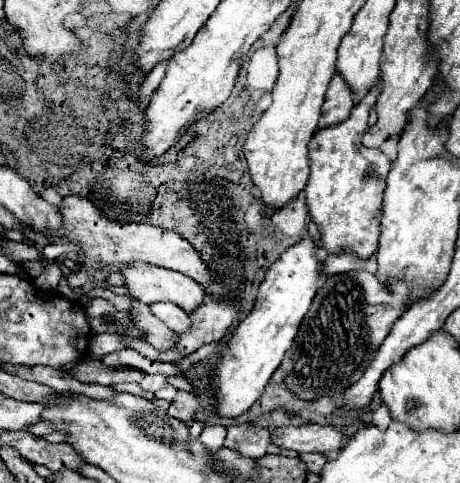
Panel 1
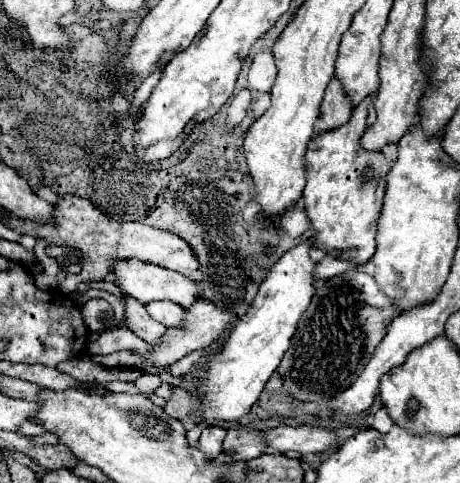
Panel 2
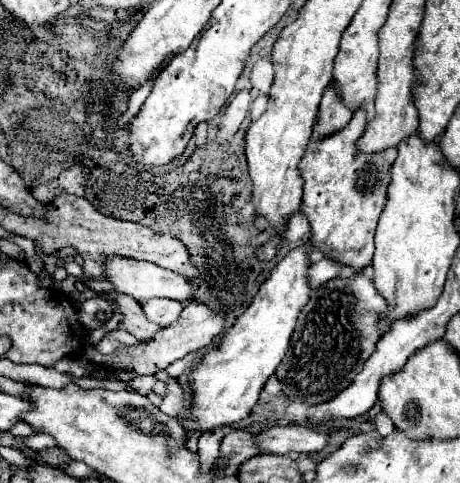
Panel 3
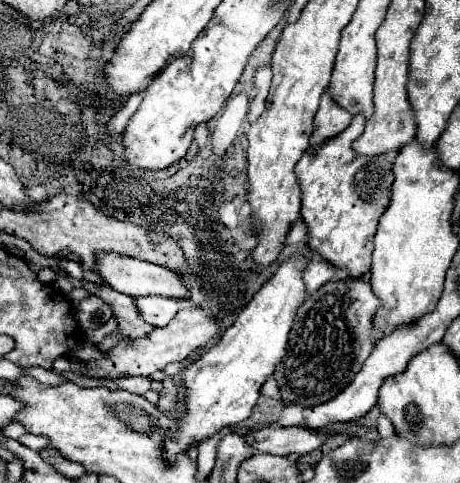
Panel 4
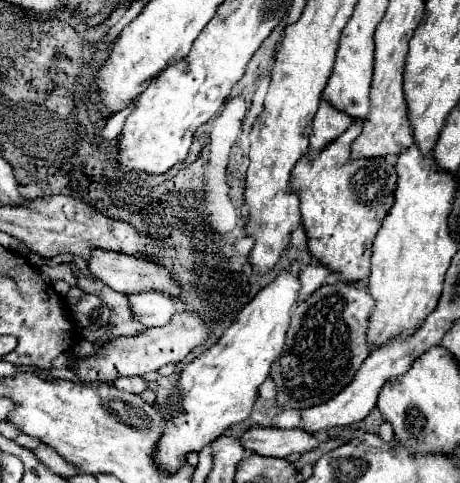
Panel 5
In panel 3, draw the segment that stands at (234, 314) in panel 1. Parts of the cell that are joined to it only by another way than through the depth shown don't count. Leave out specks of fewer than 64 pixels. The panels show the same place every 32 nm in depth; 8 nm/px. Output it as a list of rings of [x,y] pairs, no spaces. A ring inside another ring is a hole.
[[[192,302],[182,310],[182,316],[178,320],[178,324],[172,324],[168,328],[164,328],[160,332],[160,336],[156,336],[156,340],[152,342],[144,342],[142,346],[132,346],[132,348],[120,348],[118,360],[114,366],[102,366],[108,370],[128,370],[128,372],[136,372],[136,374],[154,374],[158,370],[164,370],[168,364],[184,358],[186,354],[194,352],[194,350],[202,350],[206,348],[218,334],[222,334],[224,330],[224,322],[226,316],[208,308],[202,302]]]

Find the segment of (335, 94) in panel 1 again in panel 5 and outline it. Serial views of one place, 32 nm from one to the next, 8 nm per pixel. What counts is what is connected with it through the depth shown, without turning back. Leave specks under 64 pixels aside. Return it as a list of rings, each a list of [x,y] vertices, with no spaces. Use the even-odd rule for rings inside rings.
[[[322,98],[320,108],[314,116],[310,150],[318,152],[320,148],[324,148],[324,144],[328,144],[328,140],[334,140],[336,136],[340,136],[340,132],[344,132],[348,128],[348,124],[352,124],[352,116],[334,108],[326,98]]]

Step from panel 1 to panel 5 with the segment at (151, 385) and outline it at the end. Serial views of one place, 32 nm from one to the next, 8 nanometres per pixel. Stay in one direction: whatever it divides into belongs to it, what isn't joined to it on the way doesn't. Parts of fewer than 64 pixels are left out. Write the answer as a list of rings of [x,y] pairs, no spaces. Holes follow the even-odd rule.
[[[120,376],[114,380],[114,386],[120,390],[126,390],[126,392],[132,392],[132,394],[142,394],[148,388],[148,382],[140,376],[132,376],[132,378]]]

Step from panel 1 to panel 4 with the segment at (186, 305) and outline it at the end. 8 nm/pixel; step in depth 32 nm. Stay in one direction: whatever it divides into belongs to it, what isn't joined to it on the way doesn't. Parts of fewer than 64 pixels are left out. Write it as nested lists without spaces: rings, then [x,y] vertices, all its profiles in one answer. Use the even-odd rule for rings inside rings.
[[[100,254],[98,272],[106,284],[110,284],[114,290],[128,294],[132,298],[164,296],[164,298],[184,300],[188,296],[188,286],[184,284],[180,274],[176,274],[168,268],[160,268],[158,264],[152,264],[152,262],[144,262],[144,260],[136,260],[136,258],[128,258],[128,256],[120,256],[120,254]]]

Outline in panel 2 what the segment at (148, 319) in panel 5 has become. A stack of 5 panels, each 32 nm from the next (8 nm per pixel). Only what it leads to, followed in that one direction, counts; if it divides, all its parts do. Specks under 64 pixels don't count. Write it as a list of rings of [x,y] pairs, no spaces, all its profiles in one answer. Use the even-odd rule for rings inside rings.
[[[160,300],[160,302],[146,304],[146,308],[152,318],[160,320],[168,328],[180,328],[184,324],[184,308],[180,308],[178,304],[172,304],[168,300]]]

